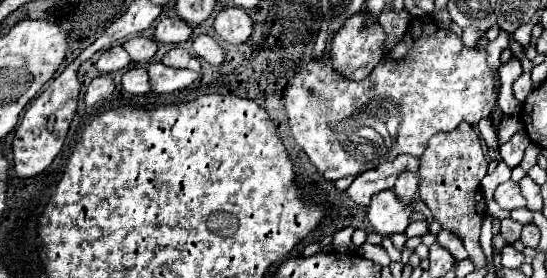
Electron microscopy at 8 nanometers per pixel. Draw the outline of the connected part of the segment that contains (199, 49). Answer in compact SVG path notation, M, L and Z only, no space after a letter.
M198 35L198 37L194 37L192 49L194 49L194 53L196 53L198 57L206 59L206 61L212 63L212 65L220 65L220 63L224 61L224 55L226 55L226 51L222 49L222 45L220 45L214 37L208 37L208 35Z

